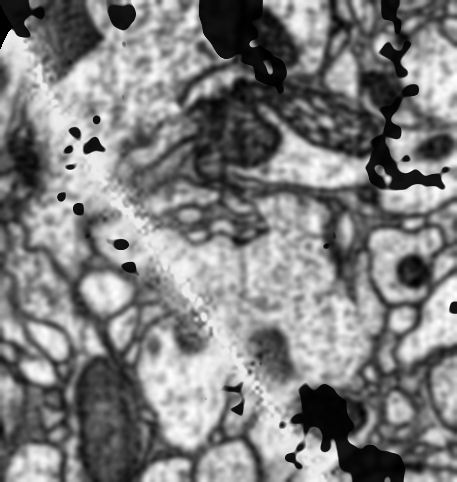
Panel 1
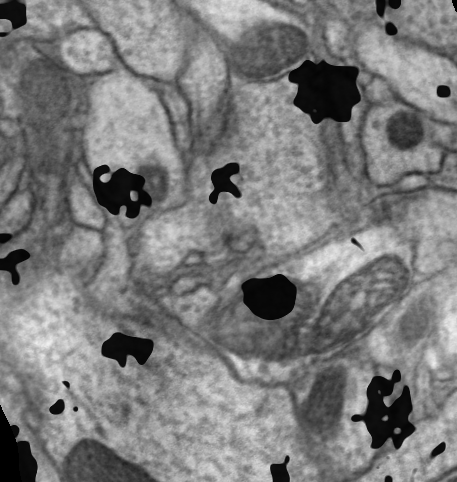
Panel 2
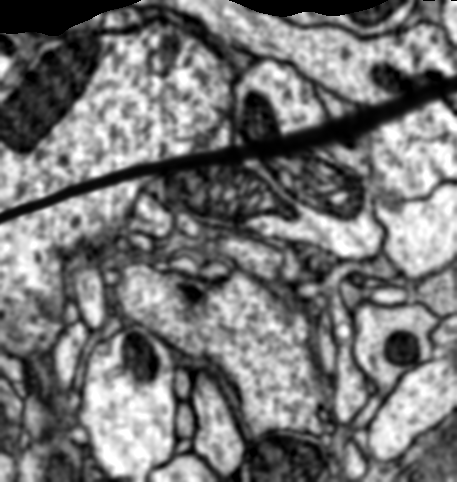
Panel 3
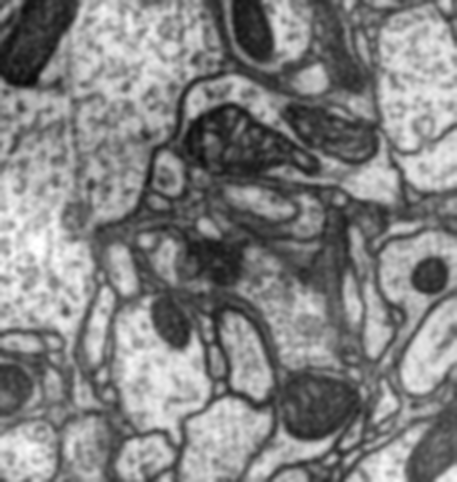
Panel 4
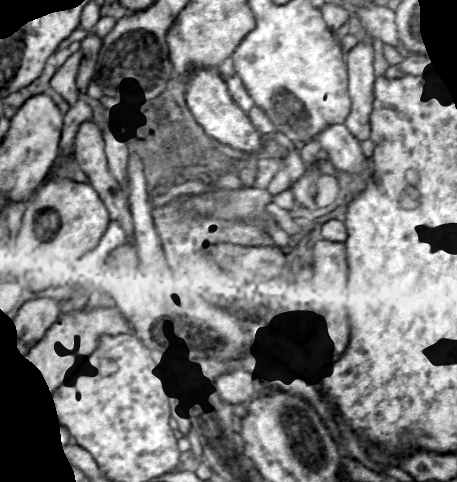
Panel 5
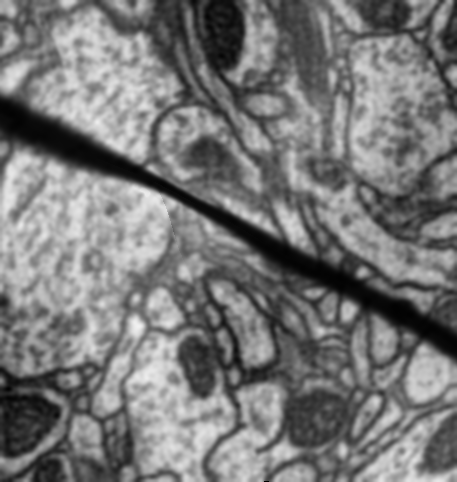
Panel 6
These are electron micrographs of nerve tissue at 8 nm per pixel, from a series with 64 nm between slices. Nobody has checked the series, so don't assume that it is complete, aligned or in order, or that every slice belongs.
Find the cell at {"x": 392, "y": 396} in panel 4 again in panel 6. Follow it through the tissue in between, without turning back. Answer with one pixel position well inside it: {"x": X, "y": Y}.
{"x": 391, "y": 416}

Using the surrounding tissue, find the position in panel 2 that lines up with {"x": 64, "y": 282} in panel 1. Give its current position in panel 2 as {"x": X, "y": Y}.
{"x": 42, "y": 270}

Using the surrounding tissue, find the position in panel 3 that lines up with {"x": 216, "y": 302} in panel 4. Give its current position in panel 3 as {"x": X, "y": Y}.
{"x": 188, "y": 350}

